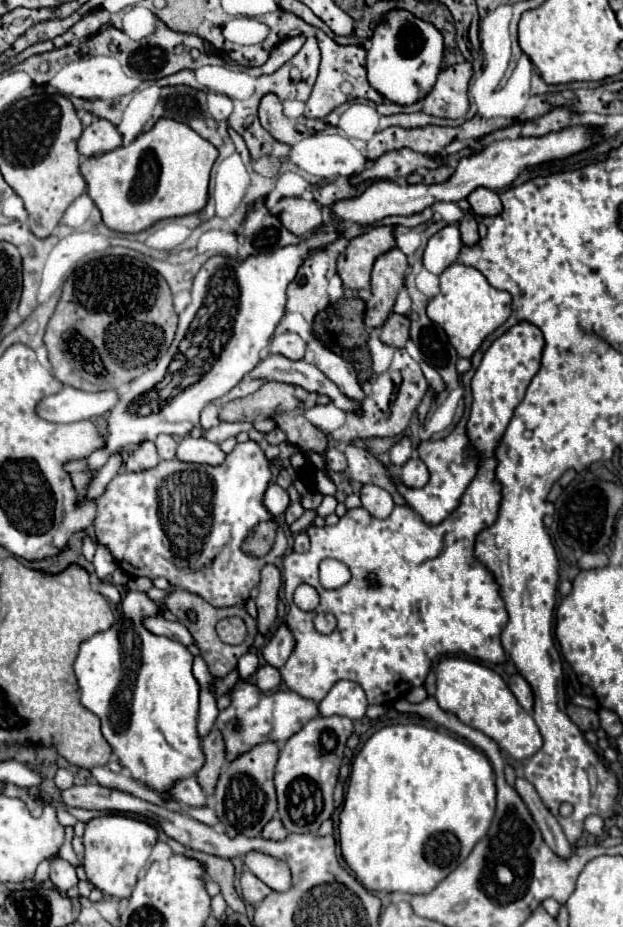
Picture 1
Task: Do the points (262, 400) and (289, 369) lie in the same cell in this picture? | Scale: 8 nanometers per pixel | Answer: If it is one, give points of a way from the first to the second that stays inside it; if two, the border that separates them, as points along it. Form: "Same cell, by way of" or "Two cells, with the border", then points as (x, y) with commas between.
Two cells, with the border (267, 381), (285, 382), (288, 384), (293, 384), (294, 386), (304, 388), (304, 390), (328, 396), (328, 398), (330, 398), (331, 401)

